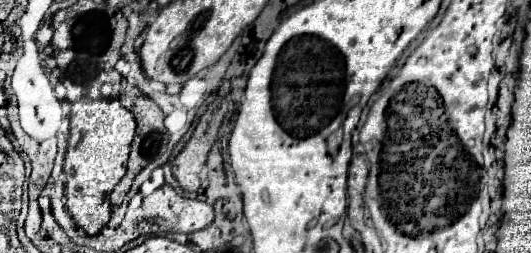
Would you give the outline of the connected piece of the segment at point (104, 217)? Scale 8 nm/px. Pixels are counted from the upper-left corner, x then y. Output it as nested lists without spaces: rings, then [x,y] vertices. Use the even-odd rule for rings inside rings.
[[[53,56],[57,60],[57,68],[61,70],[61,82],[67,88],[67,102],[71,104],[71,138],[65,154],[65,196],[67,210],[73,216],[75,224],[83,228],[89,236],[97,234],[103,226],[107,226],[111,218],[109,194],[119,184],[119,180],[127,172],[127,158],[131,152],[131,140],[135,136],[135,118],[121,106],[119,82],[121,74],[115,70],[115,62],[121,56]]]

